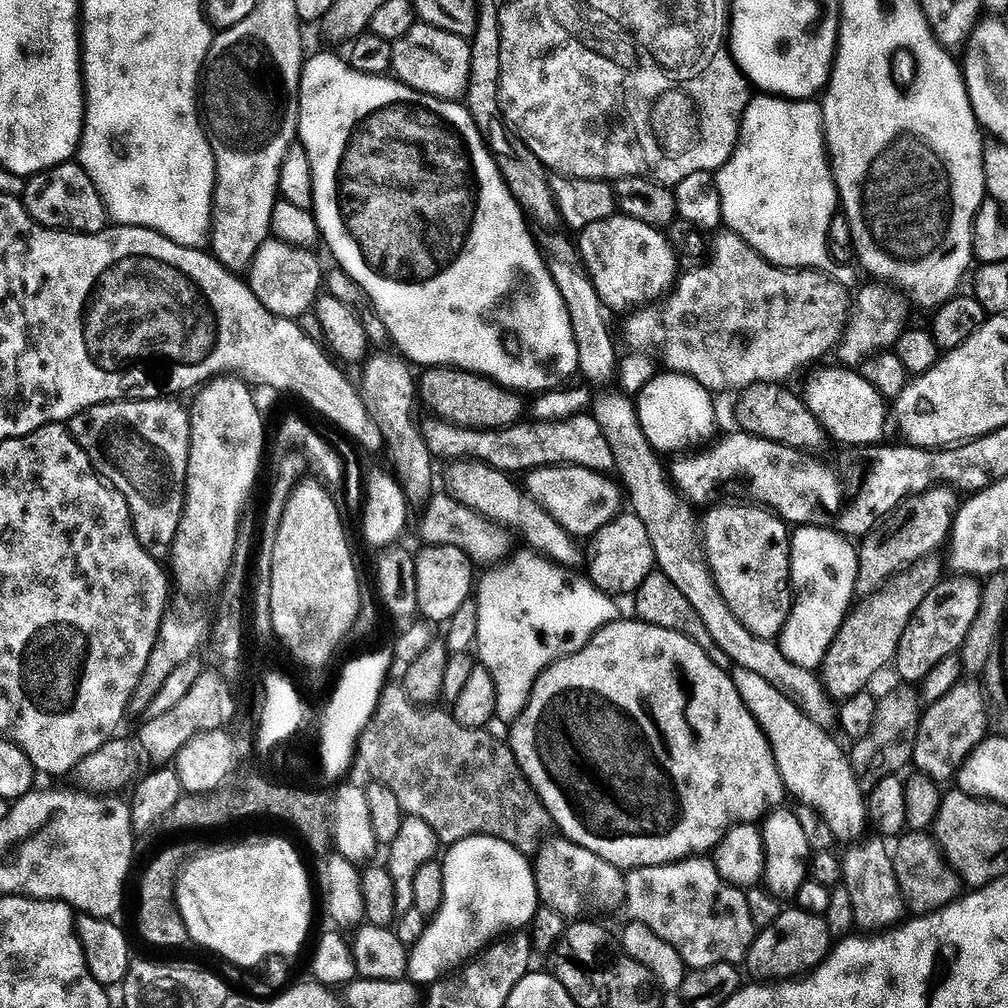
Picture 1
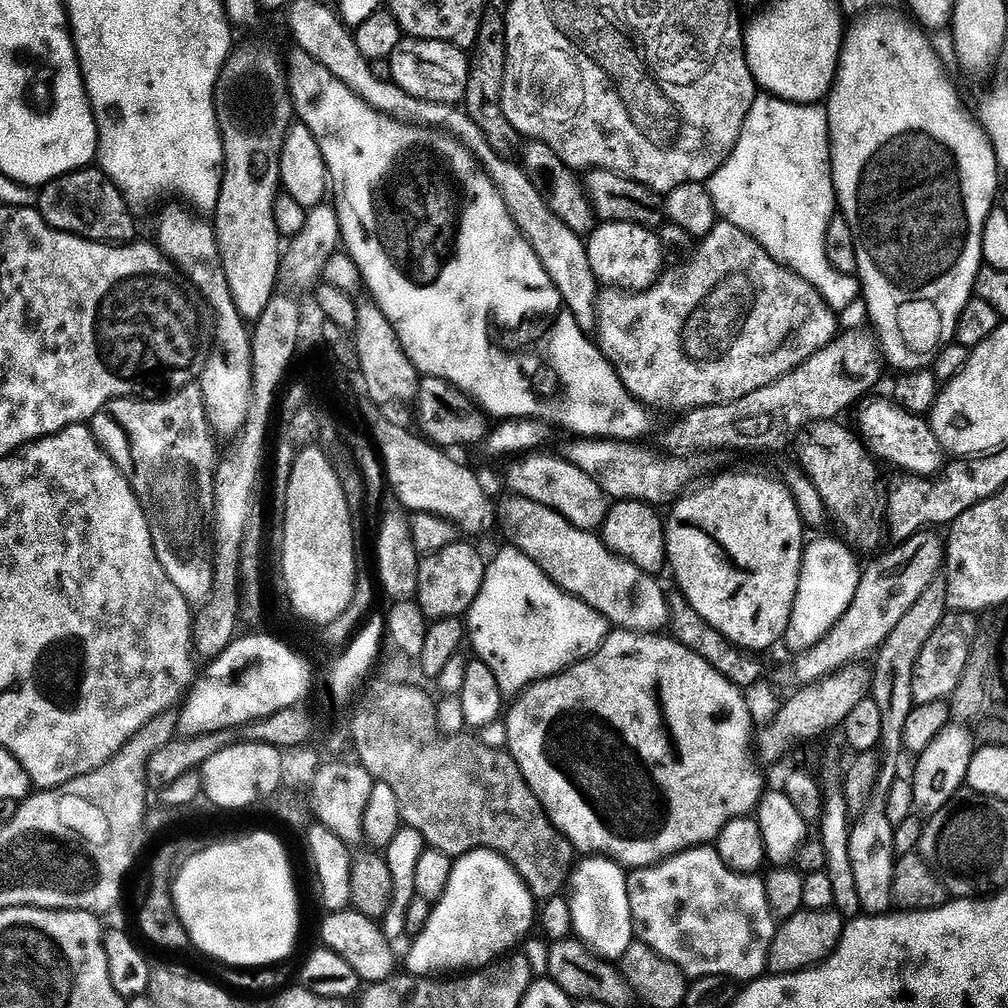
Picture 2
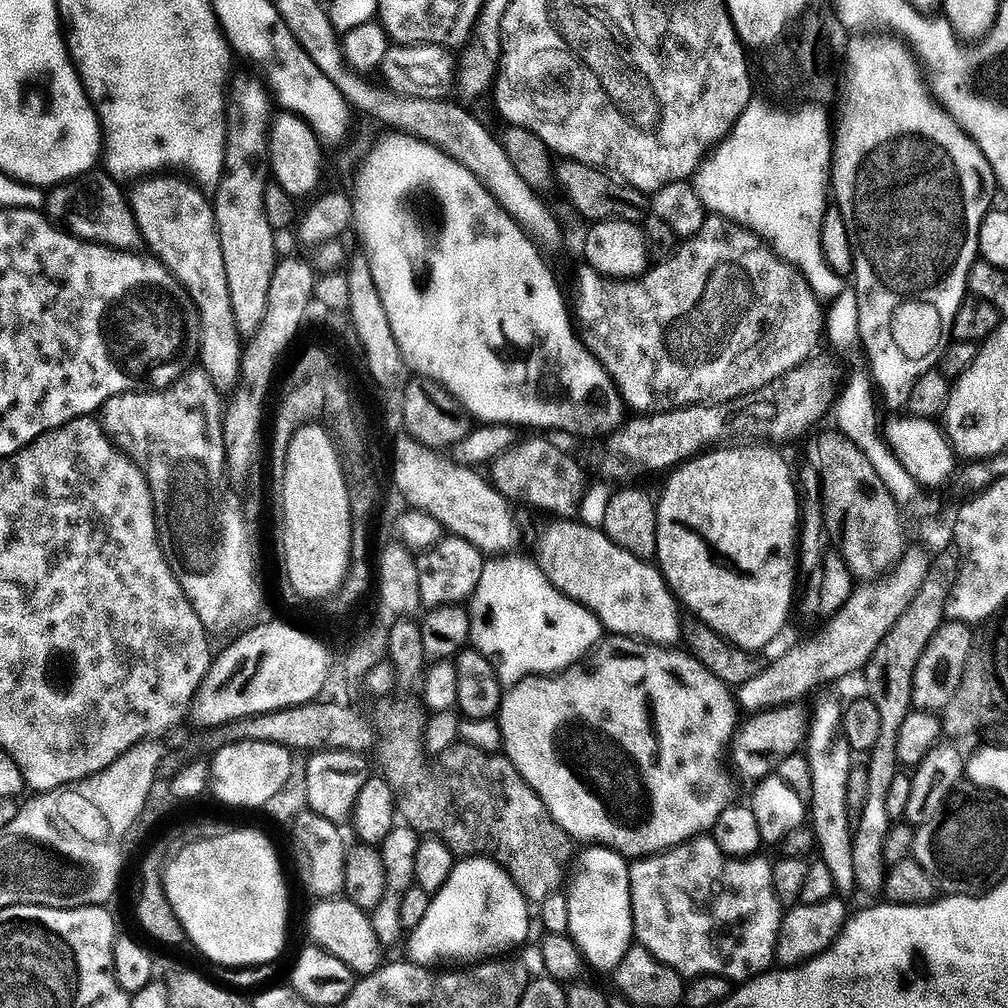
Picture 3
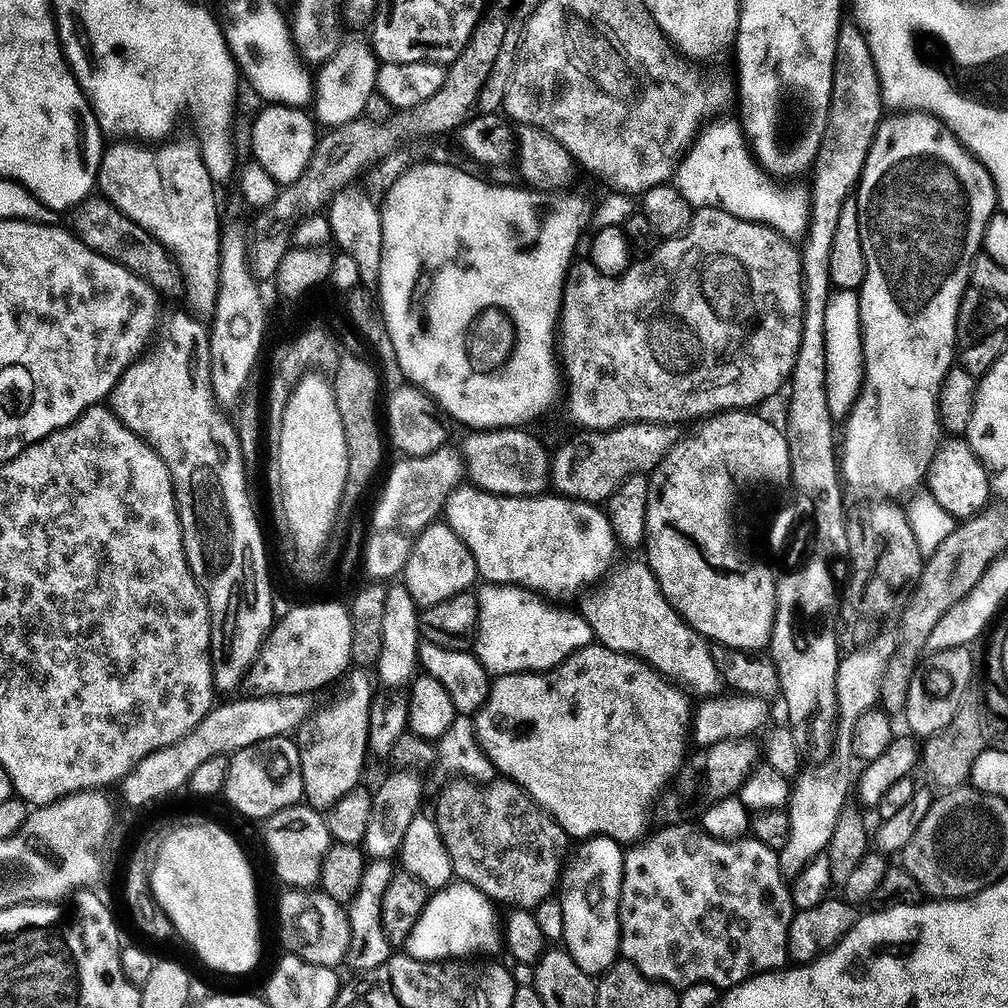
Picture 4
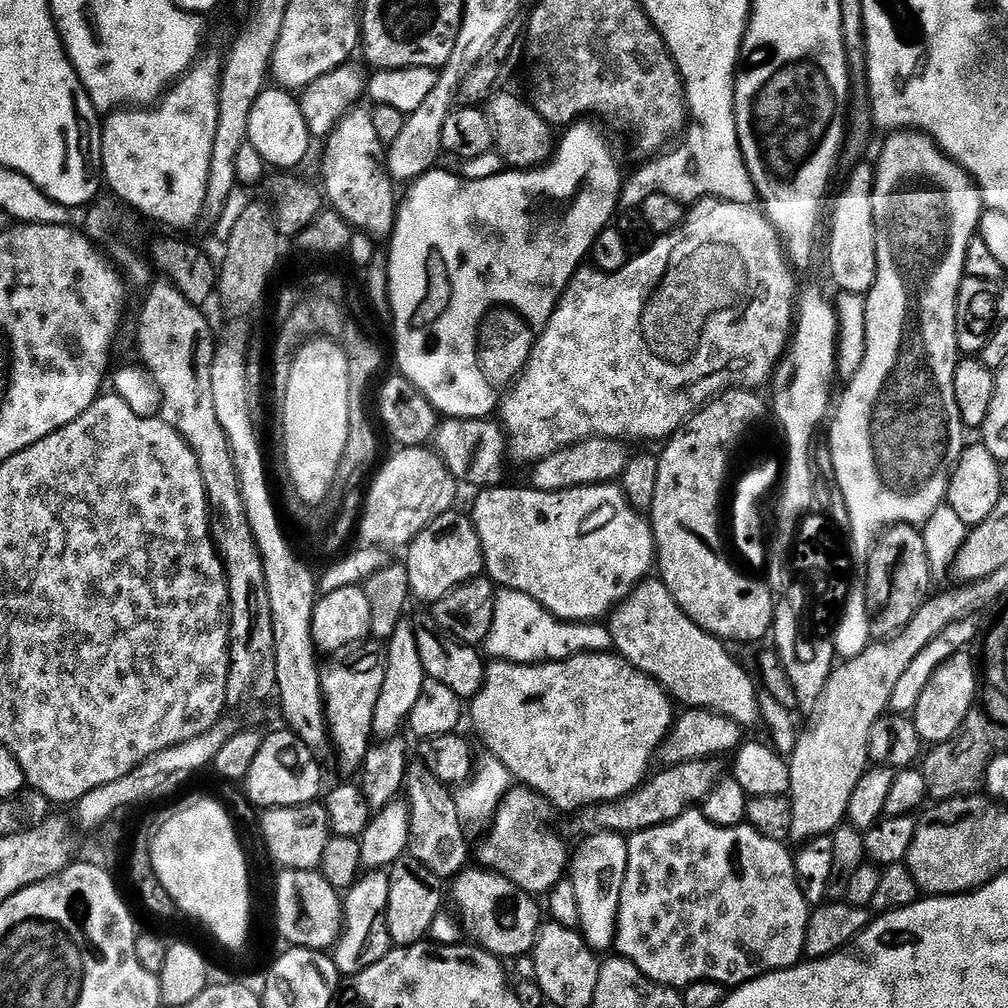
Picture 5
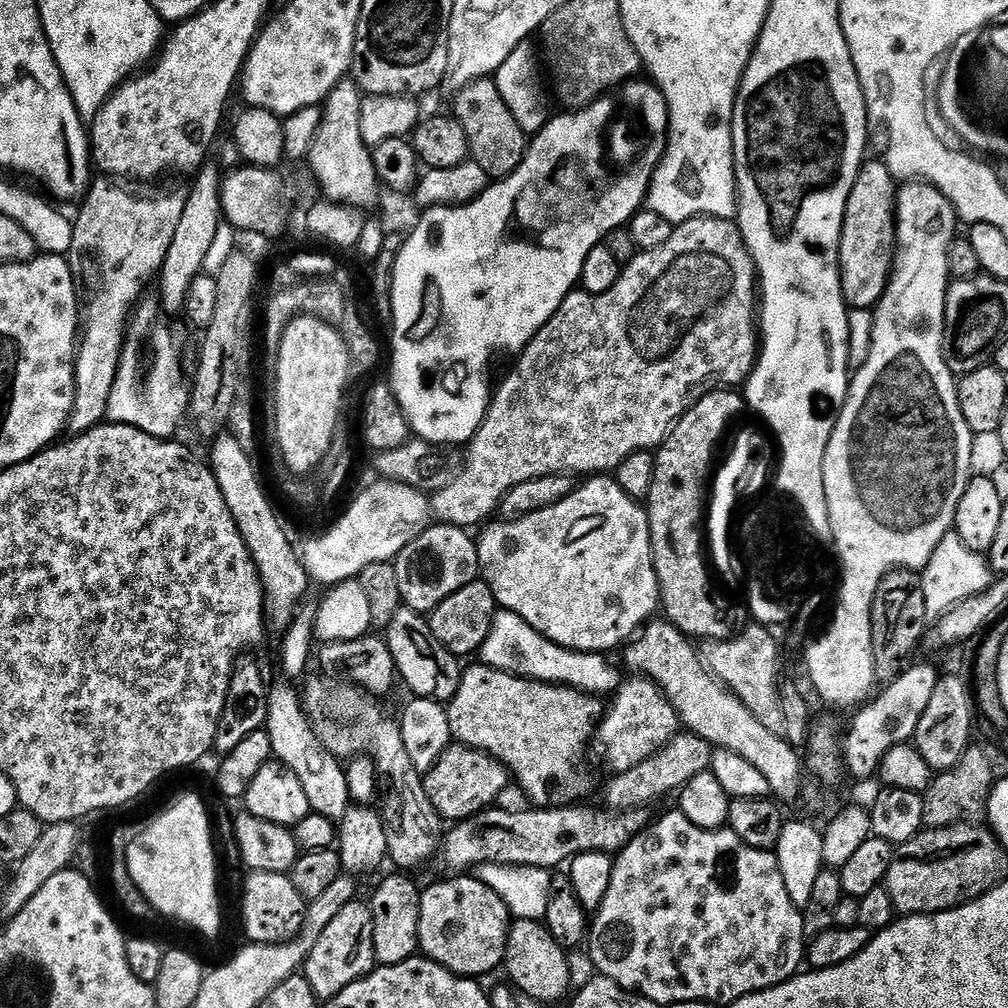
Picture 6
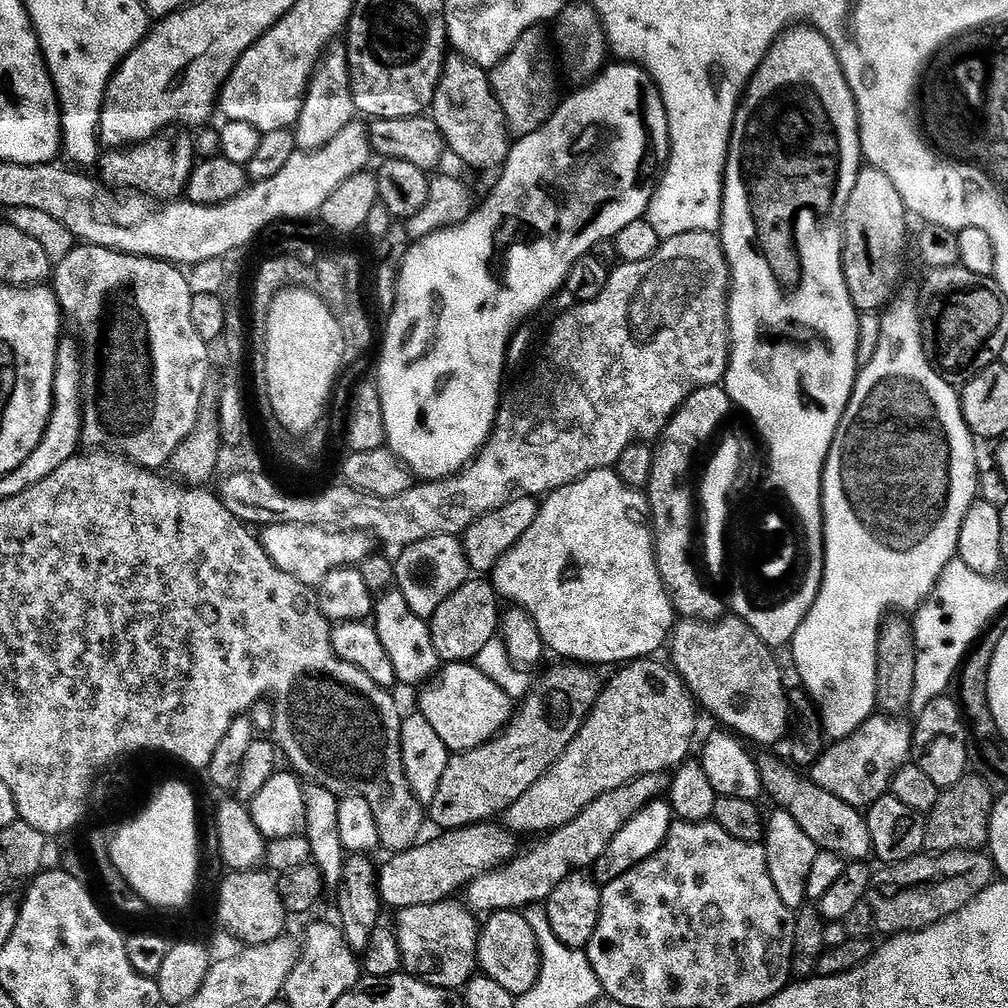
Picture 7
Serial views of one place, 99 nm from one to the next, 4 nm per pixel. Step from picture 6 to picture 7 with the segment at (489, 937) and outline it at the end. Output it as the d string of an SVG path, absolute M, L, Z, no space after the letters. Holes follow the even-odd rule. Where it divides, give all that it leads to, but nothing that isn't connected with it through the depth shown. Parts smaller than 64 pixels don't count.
M445 899L437 904L401 908L394 931L400 947L400 963L409 973L426 978L428 983L439 988L460 990L473 978L479 967L481 925L471 909L463 903L452 903L451 899Z

